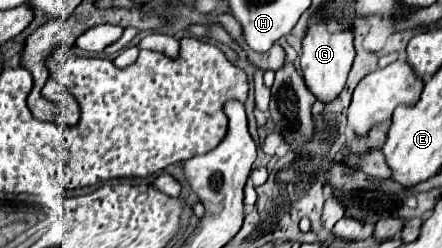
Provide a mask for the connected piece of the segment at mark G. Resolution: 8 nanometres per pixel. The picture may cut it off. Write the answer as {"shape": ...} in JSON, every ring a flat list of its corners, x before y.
{"shape":[[312,19,308,33,302,41,302,53,300,53,300,67,302,77,306,81,306,87,314,93,314,97,322,103,330,103,336,99,344,87,354,61,354,45,352,45,352,33,346,27,340,27,336,33,328,33,326,23,320,19]]}

